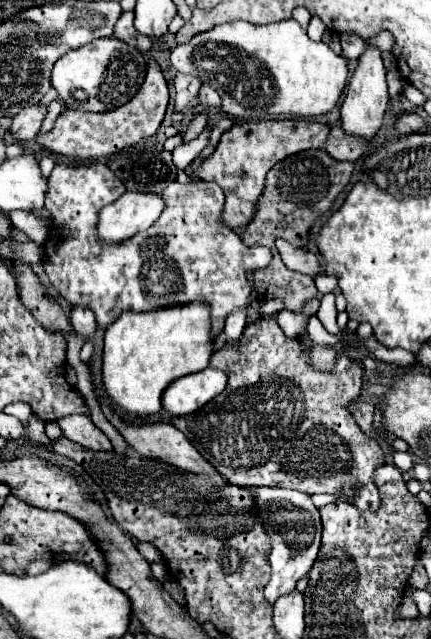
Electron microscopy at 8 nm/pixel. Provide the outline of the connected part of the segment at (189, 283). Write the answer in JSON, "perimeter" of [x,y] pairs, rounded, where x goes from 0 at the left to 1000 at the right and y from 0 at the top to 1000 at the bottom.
{"perimeter":[[[232,250],[223,254],[139,254],[125,260],[116,279],[111,279],[111,307],[107,307],[107,329],[116,332],[116,372],[107,372],[107,382],[102,382],[102,426],[111,429],[121,448],[167,476],[167,479],[204,479],[209,485],[218,485],[223,491],[223,504],[227,510],[237,513],[251,513],[265,498],[274,498],[274,491],[283,485],[306,485],[306,488],[348,488],[348,485],[371,485],[371,482],[385,482],[385,479],[404,479],[404,476],[432,476],[432,473],[445,473],[455,466],[478,466],[478,473],[487,476],[492,482],[492,526],[501,526],[515,513],[520,513],[520,501],[524,495],[548,485],[548,482],[566,482],[575,479],[580,473],[580,457],[585,457],[585,444],[580,444],[580,429],[594,423],[594,419],[613,419],[626,413],[631,407],[631,394],[622,388],[608,388],[608,385],[589,385],[589,388],[571,388],[571,382],[557,376],[552,366],[543,366],[534,357],[524,357],[515,347],[510,347],[510,332],[520,326],[520,300],[506,288],[497,285],[441,285],[441,288],[418,288],[418,285],[399,285],[394,291],[387,291],[376,302],[376,308],[383,318],[383,326],[376,332],[376,338],[362,344],[362,351],[353,357],[343,357],[339,363],[320,363],[311,366],[306,372],[297,372],[292,379],[283,382],[237,382],[227,379],[227,363],[223,363],[223,354],[227,354],[227,332],[260,319],[269,310],[278,310],[288,304],[288,288],[265,275],[265,269]]]}

